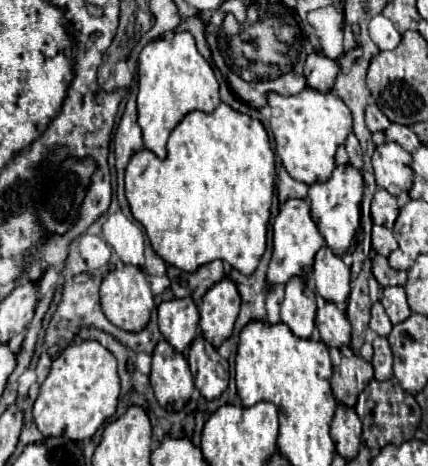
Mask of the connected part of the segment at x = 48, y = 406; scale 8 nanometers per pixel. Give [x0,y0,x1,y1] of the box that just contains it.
[34,340,120,446]

